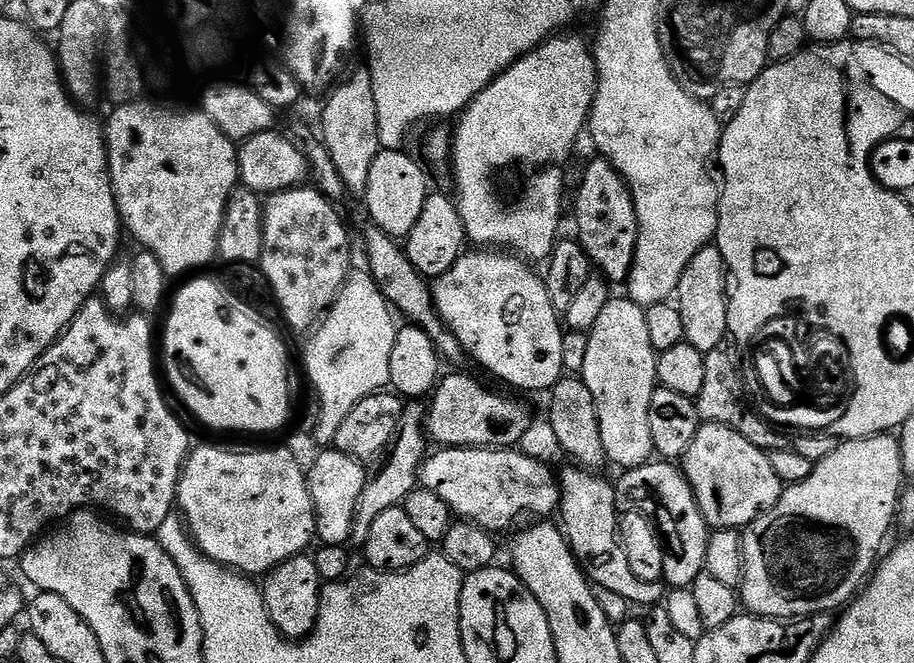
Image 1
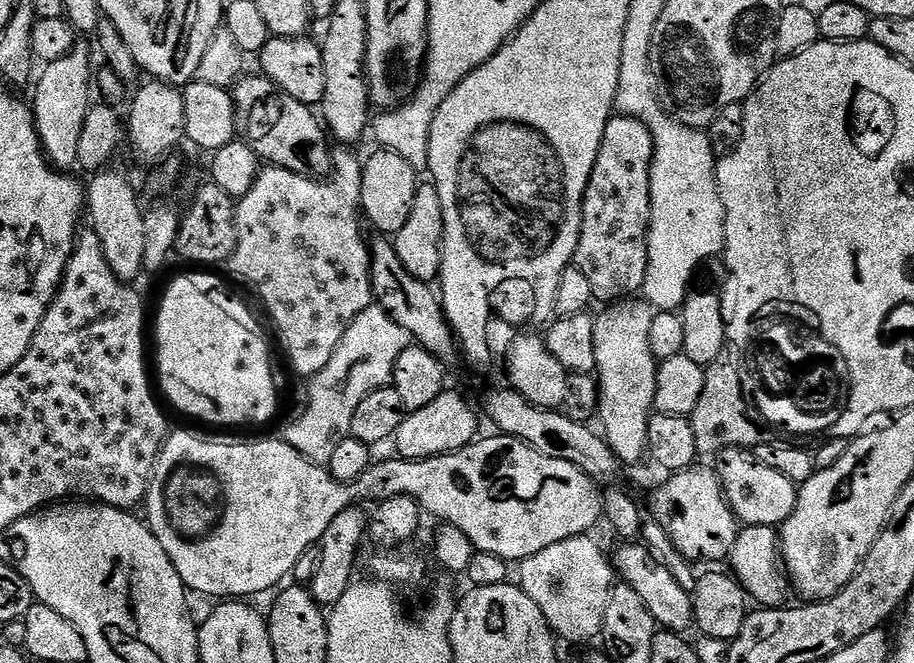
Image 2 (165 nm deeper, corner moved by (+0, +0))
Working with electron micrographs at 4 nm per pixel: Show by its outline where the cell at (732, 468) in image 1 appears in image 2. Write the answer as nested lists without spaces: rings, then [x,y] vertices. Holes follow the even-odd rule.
[[[728,448],[719,453],[718,475],[720,485],[724,487],[724,496],[733,514],[741,525],[770,524],[779,526],[784,523],[790,514],[794,514],[796,505],[797,485],[790,482],[778,470],[758,462],[755,451],[742,448]]]

